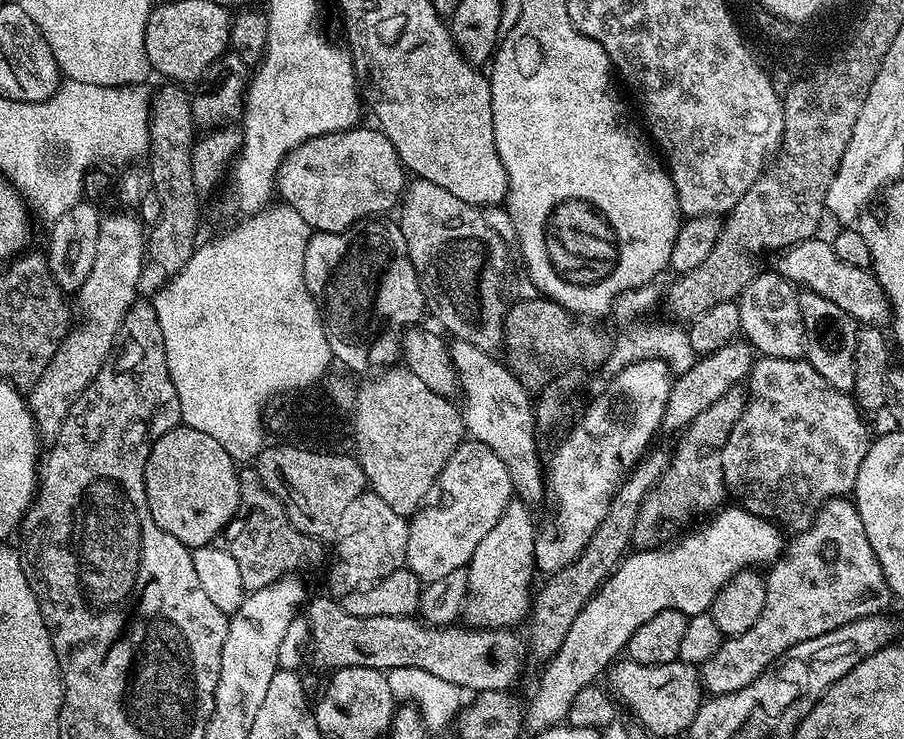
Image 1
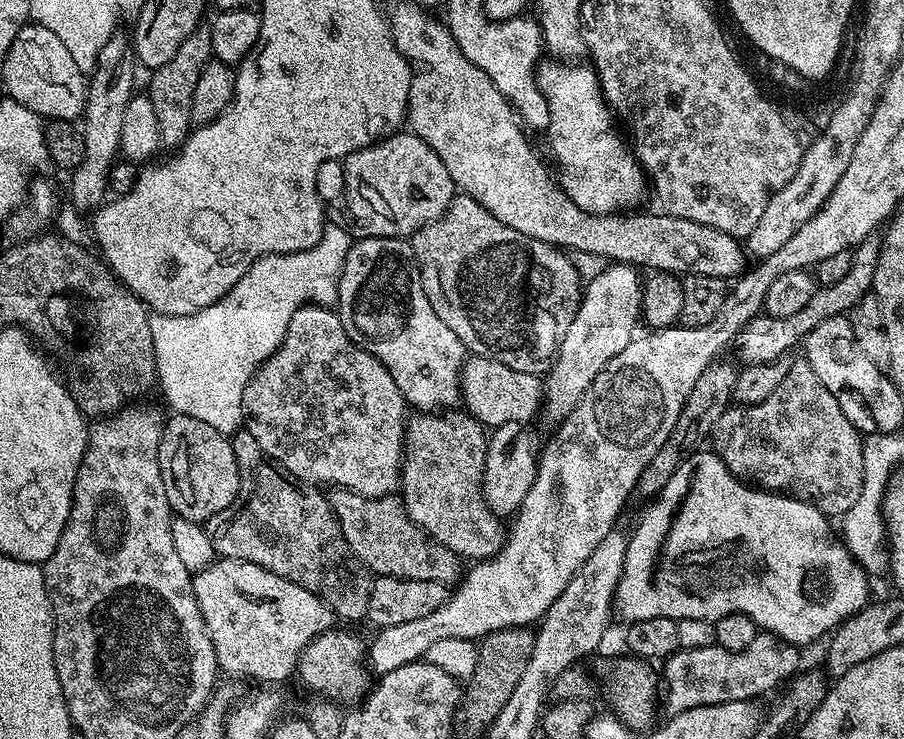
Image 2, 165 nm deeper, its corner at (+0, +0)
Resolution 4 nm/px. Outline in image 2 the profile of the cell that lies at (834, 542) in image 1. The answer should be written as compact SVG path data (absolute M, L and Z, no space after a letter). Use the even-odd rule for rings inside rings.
M771 634L756 635L746 650L737 652L718 648L715 644L678 650L662 664L663 711L665 708L665 713L675 714L682 710L694 710L694 706L756 700L763 692L776 687L779 689L797 675L796 663L800 660L800 652L797 645L786 644Z

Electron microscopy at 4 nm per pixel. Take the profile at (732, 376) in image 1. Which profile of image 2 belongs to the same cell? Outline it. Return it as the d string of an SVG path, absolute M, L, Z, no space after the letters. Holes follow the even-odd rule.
M873 234L864 239L861 244L856 245L852 252L852 265L846 278L834 282L834 286L819 286L816 289L814 298L806 302L797 314L790 314L787 318L778 318L761 314L755 316L739 333L734 341L734 349L740 355L739 363L765 364L777 360L779 356L785 356L795 345L801 345L805 337L818 326L818 322L826 322L826 318L843 316L852 311L853 306L864 296L872 292L874 282L874 270L878 266L878 254L880 253L879 235Z

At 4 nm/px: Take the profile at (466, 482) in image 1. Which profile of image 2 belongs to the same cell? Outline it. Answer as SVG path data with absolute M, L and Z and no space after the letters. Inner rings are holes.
M506 422L506 426L491 429L488 449L484 459L484 501L495 516L515 517L519 513L530 486L534 486L538 463L538 444L532 437L531 427L518 422Z

